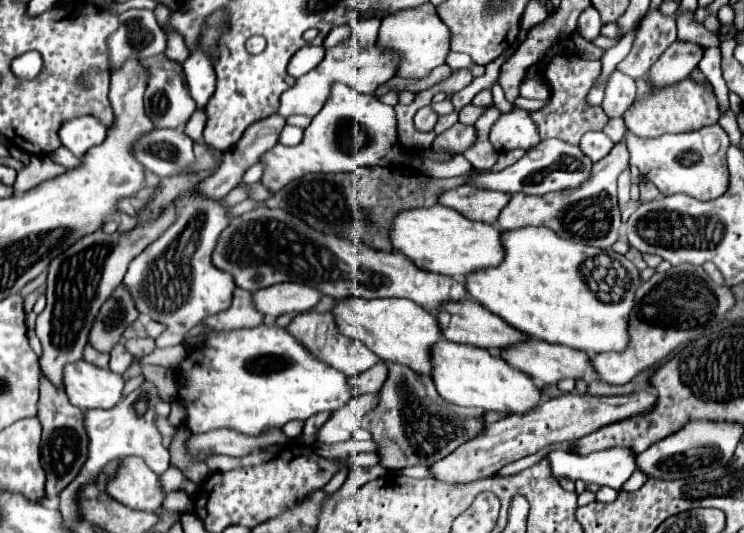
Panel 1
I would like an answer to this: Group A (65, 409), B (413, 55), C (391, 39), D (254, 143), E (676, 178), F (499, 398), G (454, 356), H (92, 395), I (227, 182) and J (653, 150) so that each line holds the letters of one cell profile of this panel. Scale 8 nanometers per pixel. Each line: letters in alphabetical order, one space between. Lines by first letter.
A
B C
D I
E J
F G
H

